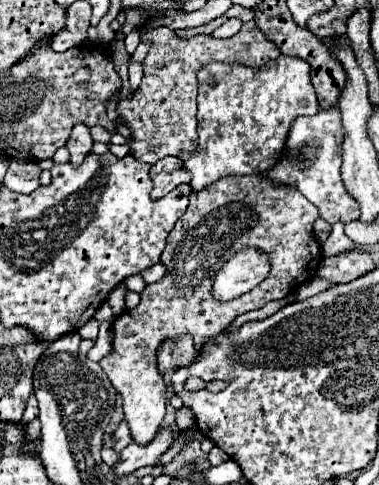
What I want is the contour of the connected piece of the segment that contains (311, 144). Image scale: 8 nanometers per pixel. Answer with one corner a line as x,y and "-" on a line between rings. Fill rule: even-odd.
338,108
320,110
314,116
300,116
292,122
286,146
278,162
264,172
266,180
272,180
276,186
294,186
300,190
318,210
320,218
330,224
336,222
352,222
360,214
358,204
352,196
348,196
342,178
340,178
340,164
342,164
342,120

